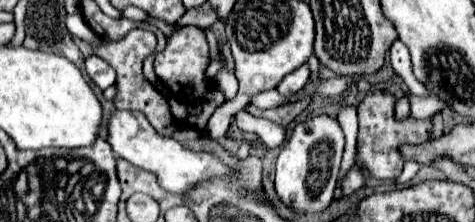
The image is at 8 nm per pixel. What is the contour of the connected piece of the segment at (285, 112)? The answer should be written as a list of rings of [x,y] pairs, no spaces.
[[[304,97],[302,101],[298,101],[298,103],[292,103],[292,105],[284,105],[284,107],[278,107],[278,109],[268,109],[268,111],[260,111],[258,107],[252,107],[252,105],[248,105],[246,107],[246,111],[248,113],[252,113],[252,115],[256,115],[256,117],[266,117],[266,119],[270,119],[270,121],[274,121],[274,123],[278,123],[278,125],[290,125],[306,107],[308,107],[308,103],[310,103],[310,99],[308,97]]]

